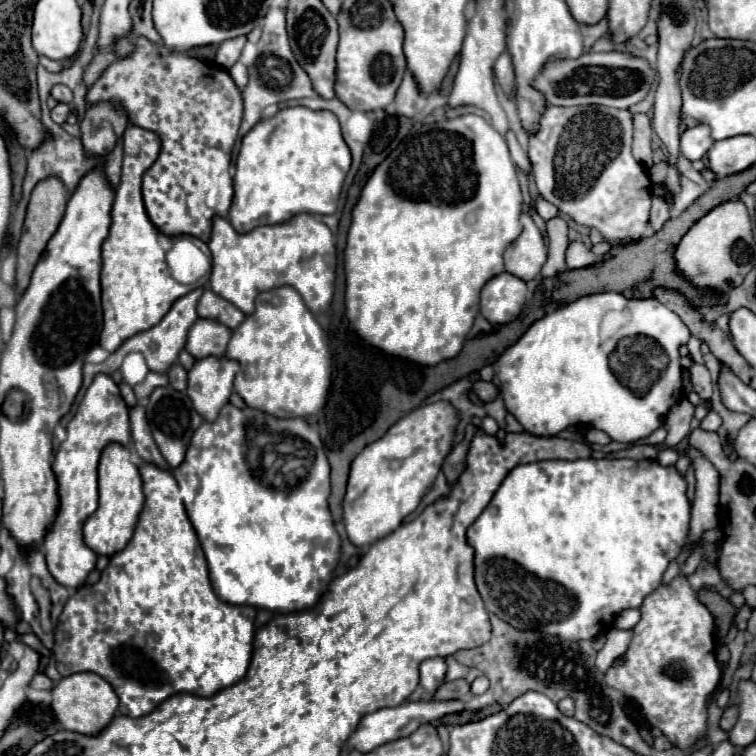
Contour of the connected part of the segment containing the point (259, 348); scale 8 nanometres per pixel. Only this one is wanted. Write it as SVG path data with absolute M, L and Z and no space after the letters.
M292 286L262 292L256 298L254 314L246 316L246 320L232 332L226 356L230 356L230 360L238 360L240 364L240 372L234 380L234 390L250 408L262 408L262 412L270 412L272 416L282 418L308 418L318 414L326 404L332 376L332 356L328 344L324 342L320 324Z

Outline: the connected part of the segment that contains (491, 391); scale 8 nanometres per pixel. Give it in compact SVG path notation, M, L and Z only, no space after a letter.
M478 380L474 386L476 386L476 394L478 394L480 400L484 400L484 402L492 402L492 400L498 396L498 386L494 386L492 382Z

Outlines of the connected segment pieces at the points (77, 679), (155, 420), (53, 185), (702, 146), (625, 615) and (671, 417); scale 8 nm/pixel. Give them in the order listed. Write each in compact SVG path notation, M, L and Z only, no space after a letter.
M82 672L82 674L72 674L62 678L52 688L52 698L54 698L52 710L58 722L62 724L62 728L70 732L78 732L78 734L88 734L88 736L102 732L102 728L110 724L118 708L118 696L110 688L110 684L92 672Z
M170 386L166 388L156 388L150 398L148 398L148 406L146 406L146 418L152 430L152 436L162 452L162 456L166 458L166 462L170 464L170 468L176 468L186 454L186 448L190 444L190 436L192 432L192 402L184 392L178 392Z
M56 176L40 180L36 184L36 188L32 190L32 198L30 198L28 214L26 214L26 222L24 222L24 232L22 232L22 238L20 238L20 244L18 244L18 254L16 254L16 290L18 292L26 290L28 282L30 282L30 276L32 276L32 270L34 270L40 254L44 252L48 240L56 232L56 228L58 228L58 224L64 216L66 202L68 202L66 194L68 194L66 186Z
M698 124L694 128L686 128L680 136L680 152L688 160L700 160L712 148L714 140L710 136L710 128L706 124Z
M630 608L626 612L620 612L618 618L616 618L616 626L622 628L622 630L628 630L628 628L634 628L640 620L640 610L636 608Z
M684 398L666 416L666 438L664 438L662 444L668 446L668 448L678 446L690 434L690 420L692 420L692 416L694 416L694 406Z

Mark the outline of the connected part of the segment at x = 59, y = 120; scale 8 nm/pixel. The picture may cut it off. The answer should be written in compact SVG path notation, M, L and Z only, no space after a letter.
M56 104L56 106L50 110L50 116L52 116L52 120L54 120L56 124L64 124L66 118L68 118L68 114L70 114L70 108L68 108L66 104Z

